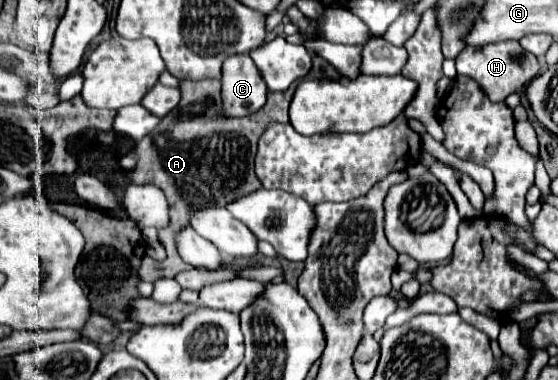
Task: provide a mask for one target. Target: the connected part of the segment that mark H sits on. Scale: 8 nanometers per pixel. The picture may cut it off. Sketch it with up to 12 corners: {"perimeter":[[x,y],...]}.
{"perimeter":[[518,41],[462,49],[458,75],[504,101],[540,73]]}

